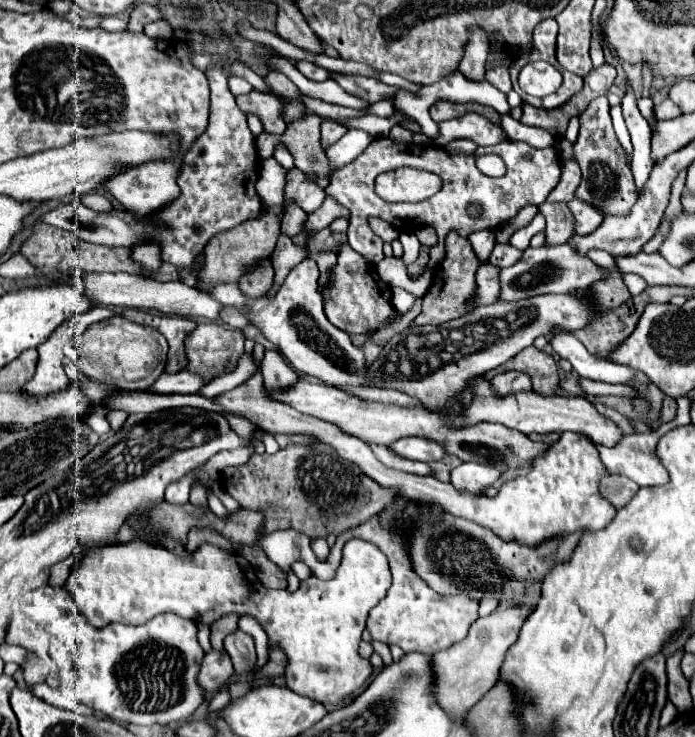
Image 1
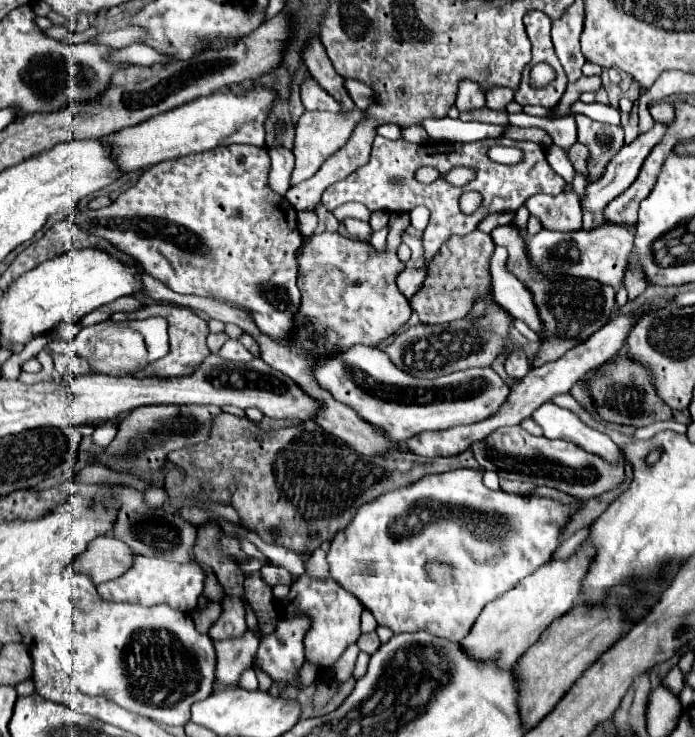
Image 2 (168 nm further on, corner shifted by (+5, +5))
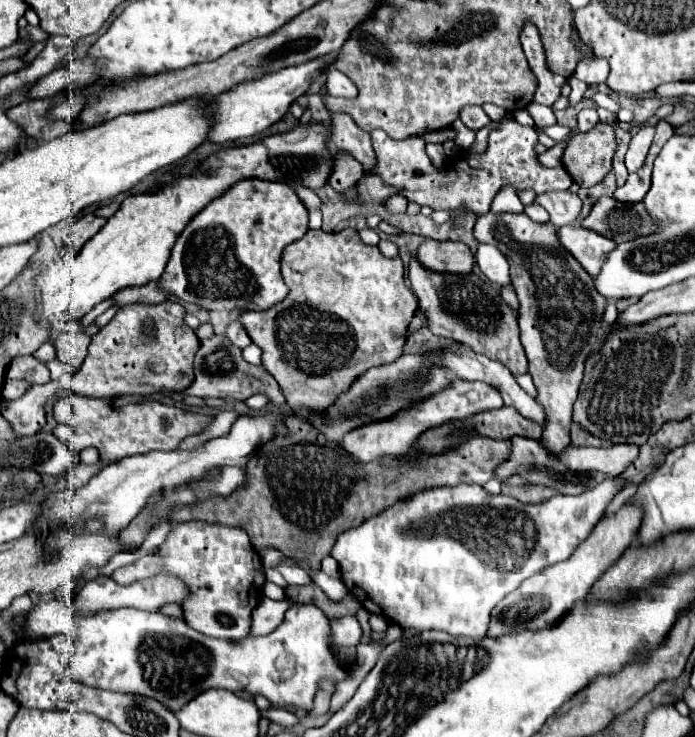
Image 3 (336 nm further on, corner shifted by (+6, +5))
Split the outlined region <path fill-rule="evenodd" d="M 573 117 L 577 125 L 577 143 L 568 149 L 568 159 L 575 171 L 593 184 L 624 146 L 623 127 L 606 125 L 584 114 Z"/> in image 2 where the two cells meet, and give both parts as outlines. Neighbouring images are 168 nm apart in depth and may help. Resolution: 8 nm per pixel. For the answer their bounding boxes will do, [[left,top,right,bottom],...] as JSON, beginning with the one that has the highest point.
[[573,114,624,184],[567,142,590,178]]

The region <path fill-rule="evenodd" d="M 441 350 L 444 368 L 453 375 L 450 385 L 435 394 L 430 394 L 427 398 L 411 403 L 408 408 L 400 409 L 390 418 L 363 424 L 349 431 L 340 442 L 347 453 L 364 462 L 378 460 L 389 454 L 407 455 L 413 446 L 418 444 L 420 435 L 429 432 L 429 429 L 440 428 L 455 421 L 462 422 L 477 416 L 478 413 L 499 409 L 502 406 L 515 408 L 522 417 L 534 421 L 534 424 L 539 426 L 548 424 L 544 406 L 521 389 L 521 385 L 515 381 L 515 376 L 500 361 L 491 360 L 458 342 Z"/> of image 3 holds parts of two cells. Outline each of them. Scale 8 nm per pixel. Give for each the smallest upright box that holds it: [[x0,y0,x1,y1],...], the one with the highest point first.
[[441,342,548,426],[340,376,504,462]]

